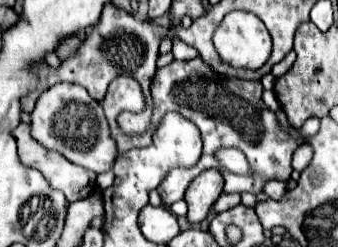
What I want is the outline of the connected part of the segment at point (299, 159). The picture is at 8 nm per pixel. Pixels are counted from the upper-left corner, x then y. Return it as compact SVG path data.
M303 143L303 145L297 147L295 153L293 153L293 169L295 169L295 171L303 171L309 161L311 161L311 145Z

